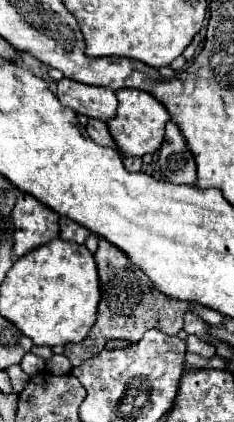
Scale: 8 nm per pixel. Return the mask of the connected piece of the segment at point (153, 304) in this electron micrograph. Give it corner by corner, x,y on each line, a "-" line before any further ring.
99,240
99,248
95,252
95,260
99,266
99,278
101,278
101,302
97,310
97,322
93,324
87,340
83,344
67,344
65,346
65,356
69,358
71,366
79,366
91,356
99,354
109,340
129,340
129,342
139,342
143,338
143,332
147,328
157,328
165,334
177,334
183,330
183,318
189,308
189,302
181,300
171,300
159,292
155,292
153,284
147,280
139,268
131,266
127,256
123,256
111,242

